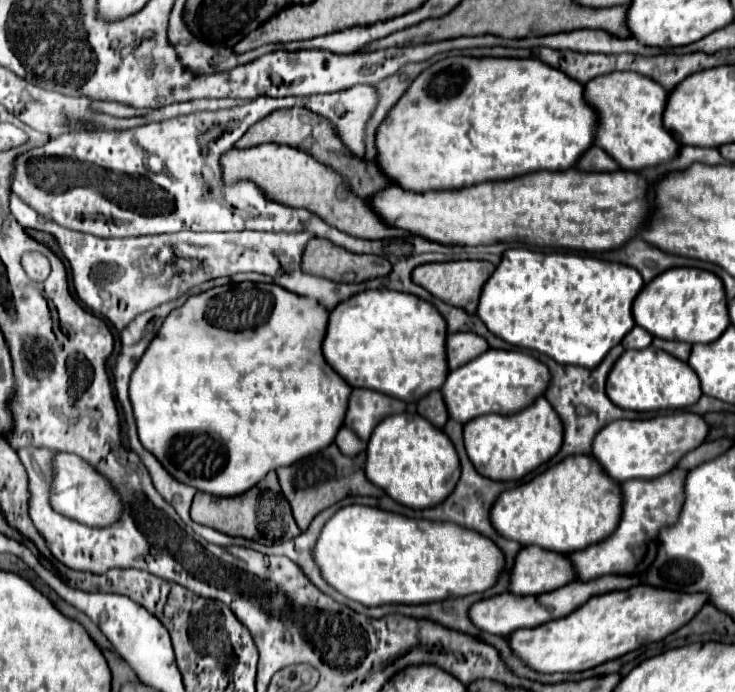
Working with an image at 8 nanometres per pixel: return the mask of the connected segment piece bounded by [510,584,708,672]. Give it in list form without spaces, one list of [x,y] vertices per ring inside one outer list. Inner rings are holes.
[[[640,584],[628,590],[592,596],[572,614],[538,628],[516,630],[510,634],[510,644],[514,652],[538,672],[582,672],[666,638],[688,624],[702,610],[706,600],[708,596],[702,592],[682,594]]]

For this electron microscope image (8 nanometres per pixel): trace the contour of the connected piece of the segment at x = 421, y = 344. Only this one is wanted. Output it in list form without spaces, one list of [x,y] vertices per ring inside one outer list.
[[[364,290],[348,298],[346,302],[340,302],[330,312],[328,332],[322,350],[328,364],[352,388],[372,388],[404,402],[416,402],[432,390],[440,390],[444,384],[444,376],[448,376],[448,360],[444,356],[446,336],[448,332],[444,318],[426,300],[396,290]]]

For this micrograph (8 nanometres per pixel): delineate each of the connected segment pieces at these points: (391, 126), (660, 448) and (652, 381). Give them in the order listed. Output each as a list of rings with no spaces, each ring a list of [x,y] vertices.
[[[448,56],[444,60],[434,62],[426,70],[422,70],[414,82],[408,86],[408,90],[402,94],[402,98],[390,108],[386,118],[376,130],[376,164],[384,176],[390,176],[392,182],[396,182],[404,190],[412,192],[428,192],[428,190],[454,190],[454,188],[466,188],[488,180],[508,180],[522,174],[538,172],[538,170],[568,170],[572,164],[576,164],[576,156],[584,152],[584,148],[590,148],[596,134],[596,112],[584,102],[584,86],[576,84],[576,80],[564,76],[564,72],[536,60],[536,58],[472,58],[472,56]]]
[[[676,412],[650,420],[616,420],[602,428],[592,446],[592,456],[618,482],[632,478],[656,478],[676,468],[676,464],[708,436],[708,424],[700,414]]]
[[[648,346],[644,350],[626,350],[618,358],[618,362],[612,366],[608,374],[606,394],[612,402],[616,402],[624,410],[652,412],[664,408],[692,406],[702,396],[702,390],[696,372],[692,372],[692,368],[686,362],[654,346]]]

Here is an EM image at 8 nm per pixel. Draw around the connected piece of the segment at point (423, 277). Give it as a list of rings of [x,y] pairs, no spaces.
[[[458,260],[458,262],[440,262],[440,264],[422,264],[412,272],[412,280],[432,292],[436,298],[464,308],[468,312],[476,312],[478,302],[480,302],[480,292],[486,280],[492,276],[494,264],[482,262],[482,260]]]

